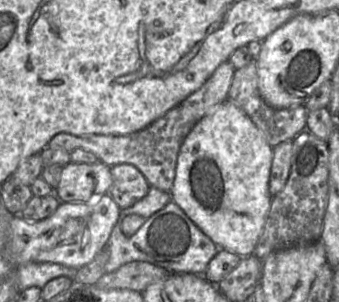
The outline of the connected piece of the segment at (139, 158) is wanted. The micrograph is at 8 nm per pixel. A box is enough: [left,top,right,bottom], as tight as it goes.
[47,60,235,192]

